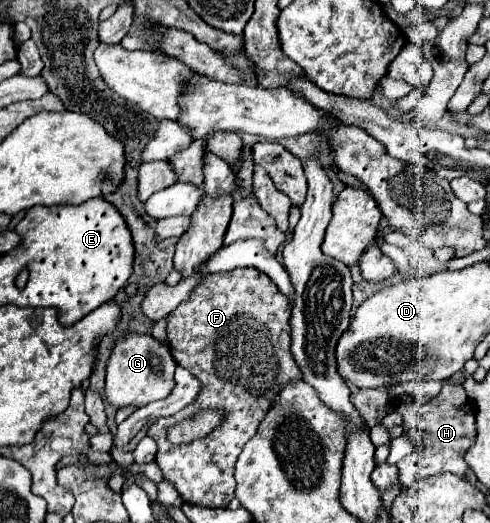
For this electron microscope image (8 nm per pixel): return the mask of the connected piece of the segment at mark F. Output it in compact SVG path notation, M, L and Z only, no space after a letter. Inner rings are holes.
M252 267L234 269L230 273L214 273L206 275L200 285L196 285L186 301L182 301L170 315L168 315L168 337L170 337L170 351L178 365L186 367L196 379L202 383L202 391L198 399L176 415L156 419L148 427L148 435L158 443L156 463L160 465L164 479L176 485L178 493L186 503L202 505L202 507L228 507L234 499L234 463L242 451L242 447L252 439L260 421L274 405L274 397L278 391L294 379L302 379L298 365L290 353L290 301L278 293L274 281ZM220 407L226 411L226 423L212 431L206 439L192 441L188 445L172 445L166 439L166 427L182 421L190 413L198 413L200 409Z

